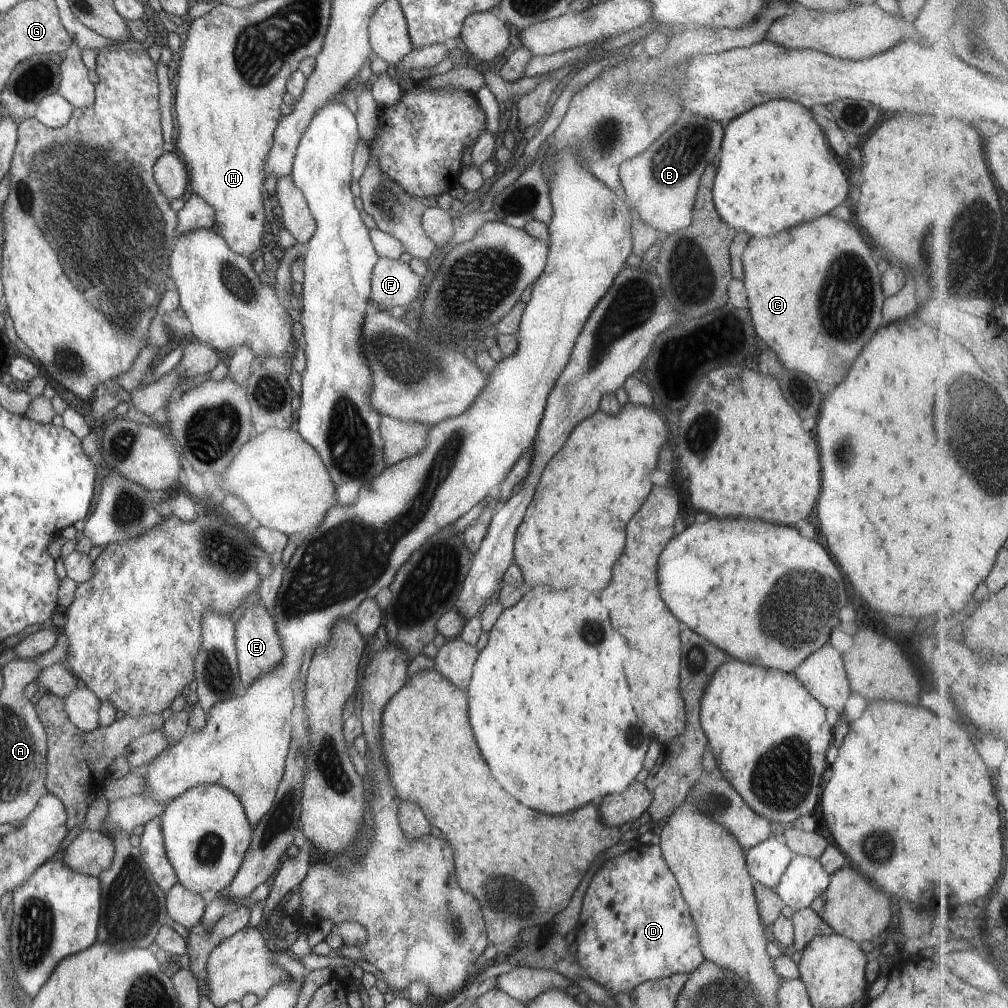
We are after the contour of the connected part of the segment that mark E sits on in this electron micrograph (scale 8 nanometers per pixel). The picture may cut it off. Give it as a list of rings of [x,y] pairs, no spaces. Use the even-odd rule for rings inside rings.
[[[262,602],[247,608],[235,622],[233,631],[240,686],[245,688],[261,673],[268,672],[275,666],[282,656],[282,651],[274,630],[274,621]]]

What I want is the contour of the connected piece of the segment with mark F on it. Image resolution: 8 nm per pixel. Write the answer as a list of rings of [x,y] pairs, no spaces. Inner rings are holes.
[[[379,257],[370,275],[371,305],[387,308],[408,306],[419,296],[422,278],[413,274],[409,264]]]

